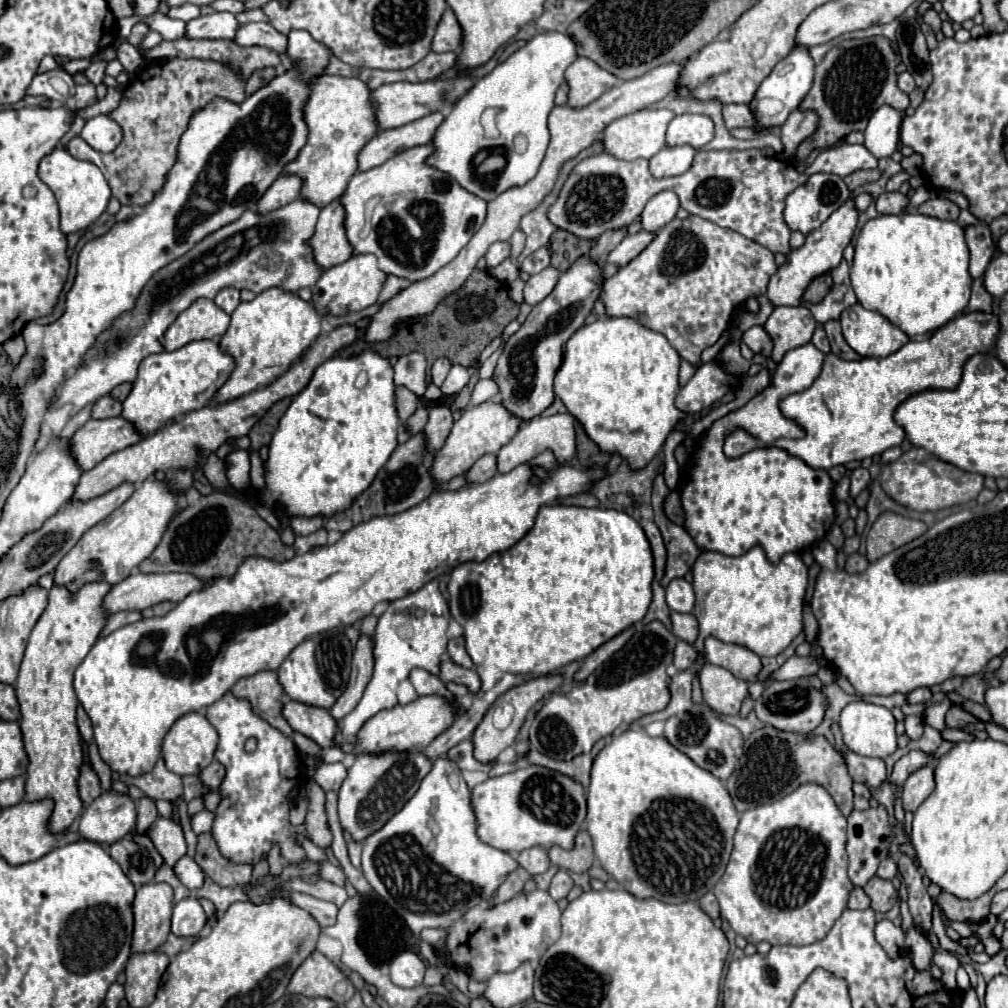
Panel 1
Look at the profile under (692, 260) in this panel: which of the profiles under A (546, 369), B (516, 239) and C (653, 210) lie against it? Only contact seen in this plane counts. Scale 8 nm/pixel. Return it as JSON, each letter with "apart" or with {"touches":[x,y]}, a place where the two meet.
{"A":{"touches":[601,289]},"B":"apart","C":{"touches":[665,224]}}

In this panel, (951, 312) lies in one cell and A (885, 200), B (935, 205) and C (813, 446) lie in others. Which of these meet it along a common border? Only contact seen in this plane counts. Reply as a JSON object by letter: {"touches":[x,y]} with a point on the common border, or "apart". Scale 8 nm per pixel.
{"A":{"touches":[893,213]},"B":{"touches":[935,217]},"C":{"touches":[939,328]}}

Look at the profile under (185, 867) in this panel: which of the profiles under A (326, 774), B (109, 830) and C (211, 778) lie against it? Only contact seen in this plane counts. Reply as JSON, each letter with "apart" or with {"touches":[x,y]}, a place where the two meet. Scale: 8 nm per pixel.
{"A":"apart","B":"apart","C":"apart"}

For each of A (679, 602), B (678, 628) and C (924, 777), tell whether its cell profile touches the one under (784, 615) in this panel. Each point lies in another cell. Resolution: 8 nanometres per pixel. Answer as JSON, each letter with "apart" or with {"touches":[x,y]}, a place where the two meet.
{"A":{"touches":[694,594]},"B":{"touches":[697,623]},"C":"apart"}

